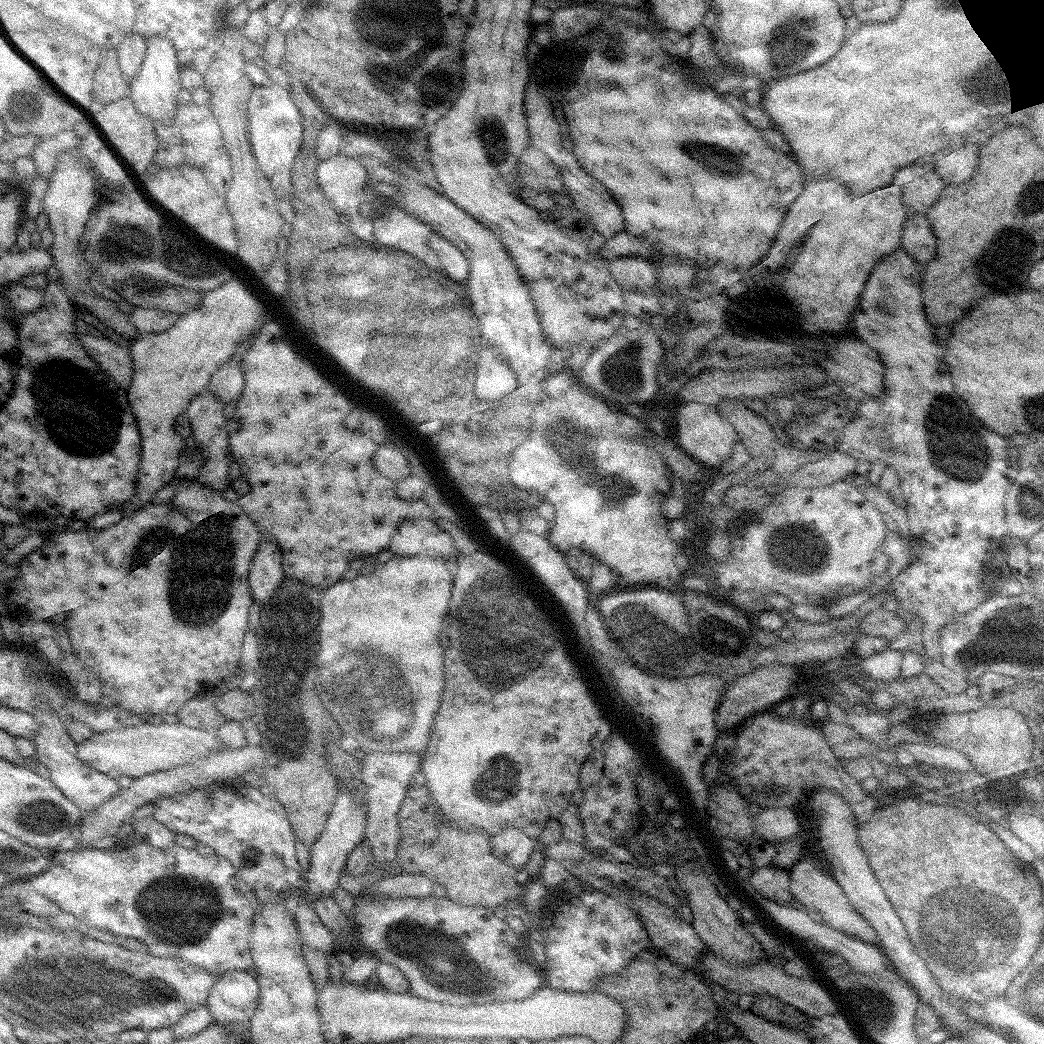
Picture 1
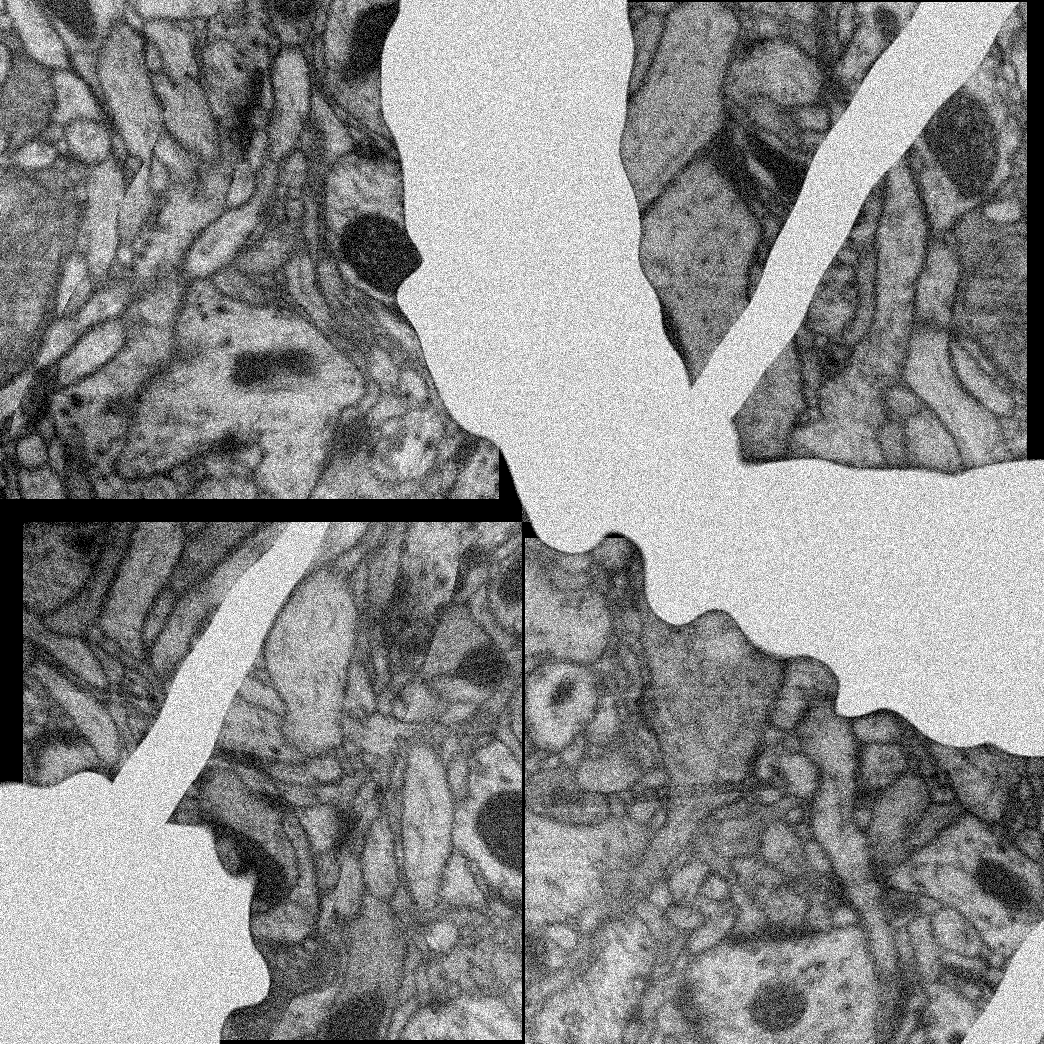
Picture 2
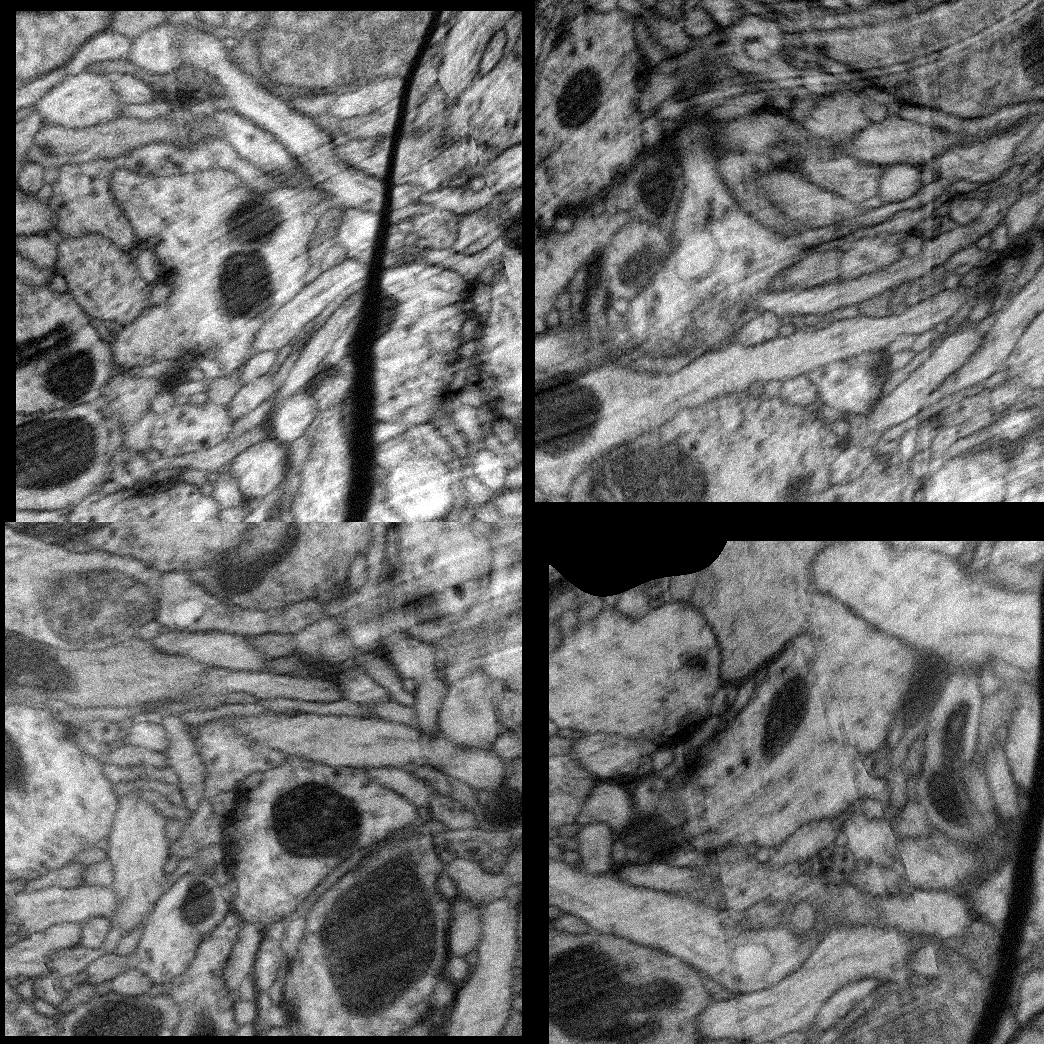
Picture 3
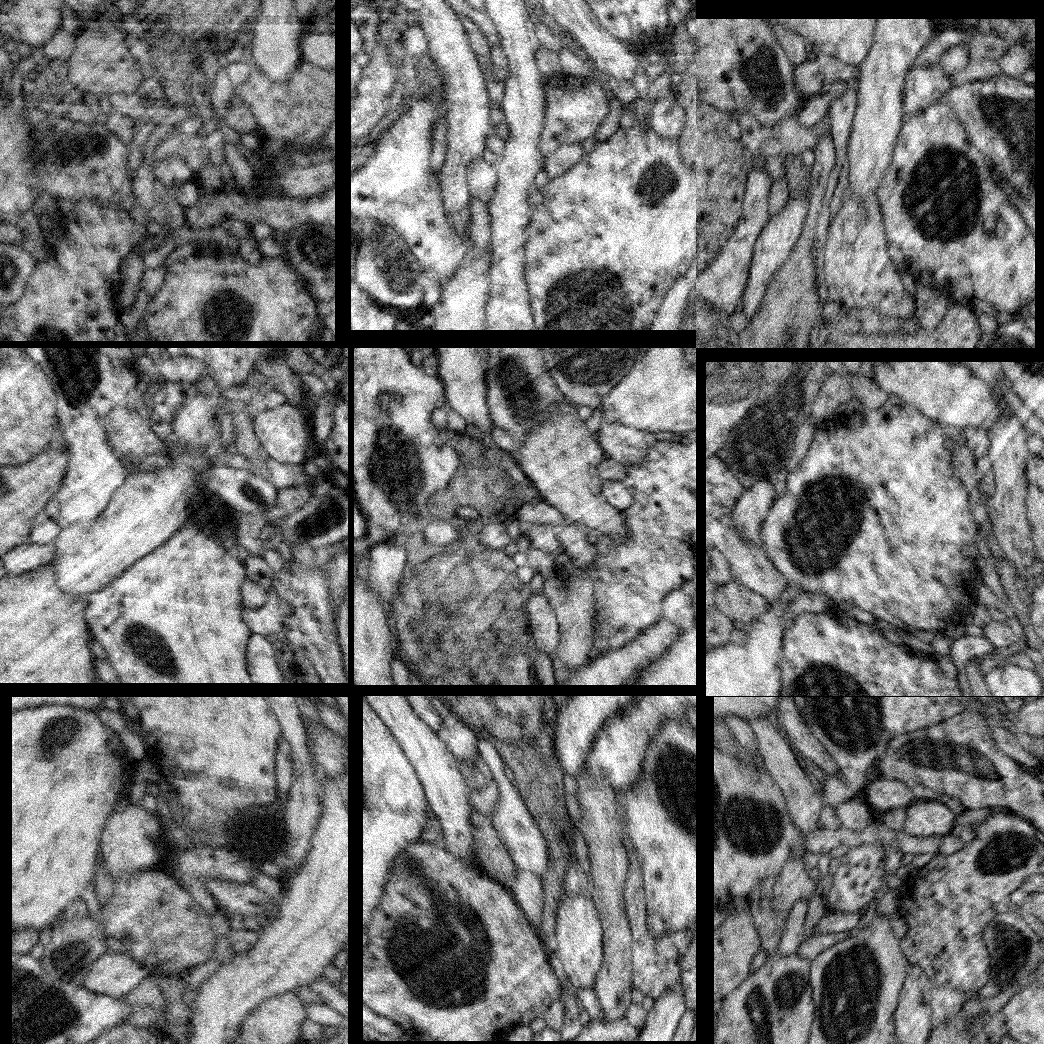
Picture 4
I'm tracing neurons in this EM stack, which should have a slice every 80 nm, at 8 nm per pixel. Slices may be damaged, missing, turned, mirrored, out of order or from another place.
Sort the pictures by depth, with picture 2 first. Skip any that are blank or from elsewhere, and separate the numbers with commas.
2, 3, 4, 1

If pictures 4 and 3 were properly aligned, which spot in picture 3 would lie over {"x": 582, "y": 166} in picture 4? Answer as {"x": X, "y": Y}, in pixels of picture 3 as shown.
{"x": 800, "y": 409}

